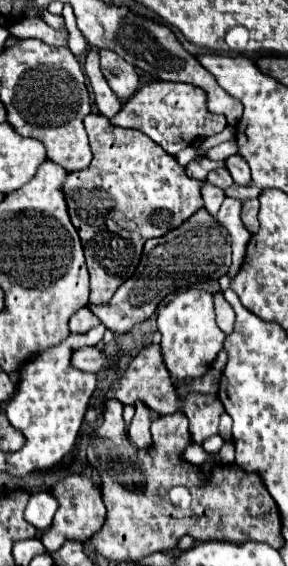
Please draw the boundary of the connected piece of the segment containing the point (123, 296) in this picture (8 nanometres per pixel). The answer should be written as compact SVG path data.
M200 209L192 219L184 221L180 227L168 231L162 237L148 239L144 245L142 259L136 273L118 287L114 297L106 305L90 307L96 317L114 333L122 335L130 331L136 323L148 319L156 307L172 293L190 289L192 285L218 281L230 263L230 235L228 231L206 211Z

